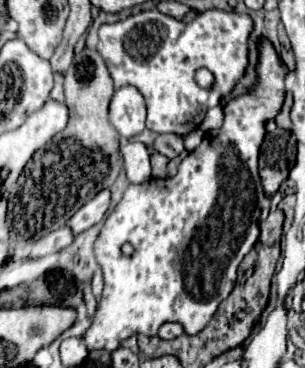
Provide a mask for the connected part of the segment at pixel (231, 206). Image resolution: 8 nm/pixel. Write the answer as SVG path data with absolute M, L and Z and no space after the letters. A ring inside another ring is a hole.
M268 40L258 44L258 66L254 88L226 102L224 122L216 134L206 134L202 144L190 152L174 178L152 178L144 184L130 184L118 206L106 218L102 232L94 242L94 254L104 274L104 292L90 326L84 332L84 342L90 350L104 348L114 352L130 336L156 336L158 328L166 322L182 324L186 334L198 334L204 330L220 302L232 292L242 258L252 250L258 240L260 210L264 190L258 176L260 144L266 136L266 122L276 118L284 104L286 88L284 78L288 66L280 60L274 46ZM130 242L134 246L132 256L124 256L120 246Z

